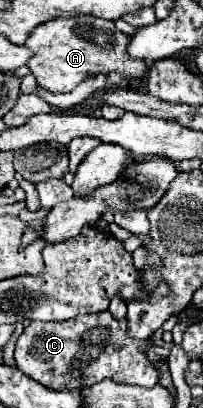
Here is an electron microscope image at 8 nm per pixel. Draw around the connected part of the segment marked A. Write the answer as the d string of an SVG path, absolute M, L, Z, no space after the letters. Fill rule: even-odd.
M74 16L74 18L56 18L42 28L34 30L34 36L26 40L26 46L34 52L34 56L28 60L28 66L32 74L36 76L36 82L50 90L50 92L72 92L82 80L88 76L118 72L124 78L138 78L142 80L146 76L146 62L132 58L126 52L128 46L126 34L116 30L114 22L96 18L96 16Z

